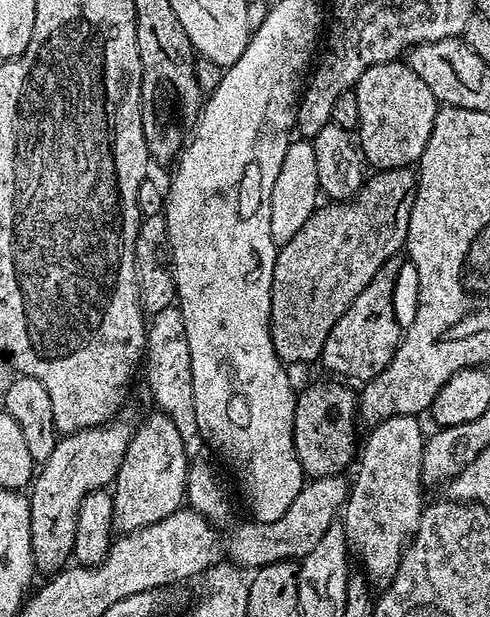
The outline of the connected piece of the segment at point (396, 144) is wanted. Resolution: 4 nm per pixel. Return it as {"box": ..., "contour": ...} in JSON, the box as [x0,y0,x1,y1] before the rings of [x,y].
{"box":[354,62,438,171],"contour":[[[407,62],[383,63],[366,69],[354,90],[360,118],[358,146],[365,164],[376,171],[419,164],[438,110],[434,93],[430,93],[422,77],[418,77]]]}

